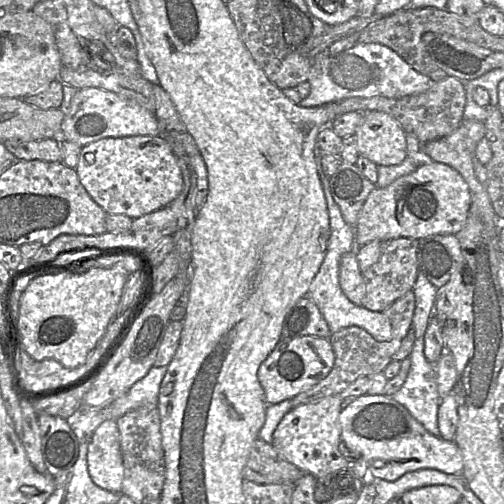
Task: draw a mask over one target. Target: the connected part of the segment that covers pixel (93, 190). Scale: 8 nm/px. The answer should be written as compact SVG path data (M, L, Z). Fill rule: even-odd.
M159 136L104 138L84 145L75 168L90 197L107 213L137 219L168 206L182 191L183 176L170 145Z

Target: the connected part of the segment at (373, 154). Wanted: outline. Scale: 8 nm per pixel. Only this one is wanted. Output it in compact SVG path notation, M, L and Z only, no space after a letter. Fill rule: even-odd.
M377 110L355 111L355 112L363 112L364 113L364 120L362 121L362 123L360 124L360 126L357 128L357 130L355 132L355 136L357 138L357 149L358 149L359 154L361 156L364 156L367 159L371 160L372 162L374 162L377 165L389 166L389 165L397 165L397 164L402 163L403 160L408 155L408 150L407 150L407 142L406 142L406 132L402 128L401 124L394 117L392 117L391 115L389 115L386 112L381 112L381 111L377 111Z

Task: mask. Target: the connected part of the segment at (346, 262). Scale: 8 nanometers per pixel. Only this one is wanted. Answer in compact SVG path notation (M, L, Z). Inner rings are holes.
M349 251L342 256L339 283L347 298L354 304L362 306L366 294L366 282L359 268L355 251Z

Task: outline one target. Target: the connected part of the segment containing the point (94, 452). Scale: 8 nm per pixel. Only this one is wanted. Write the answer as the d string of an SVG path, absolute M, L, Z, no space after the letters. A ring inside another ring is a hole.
M105 420L96 428L88 445L87 466L96 485L122 493L124 465L116 420Z

